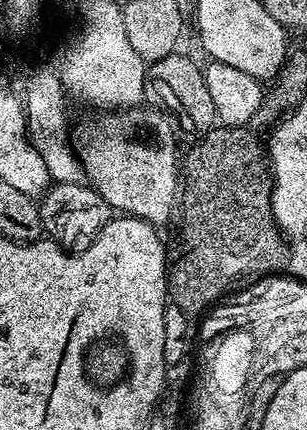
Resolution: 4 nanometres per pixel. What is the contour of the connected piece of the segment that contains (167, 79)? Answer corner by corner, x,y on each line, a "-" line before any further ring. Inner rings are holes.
175,51
147,66
144,101
149,106
162,109
173,118
178,119
181,130
184,128
188,133
203,135
214,128
218,121
214,111
214,99
210,96
210,90
206,87
203,68
199,64
196,66
190,58
183,57
181,53
183,52

